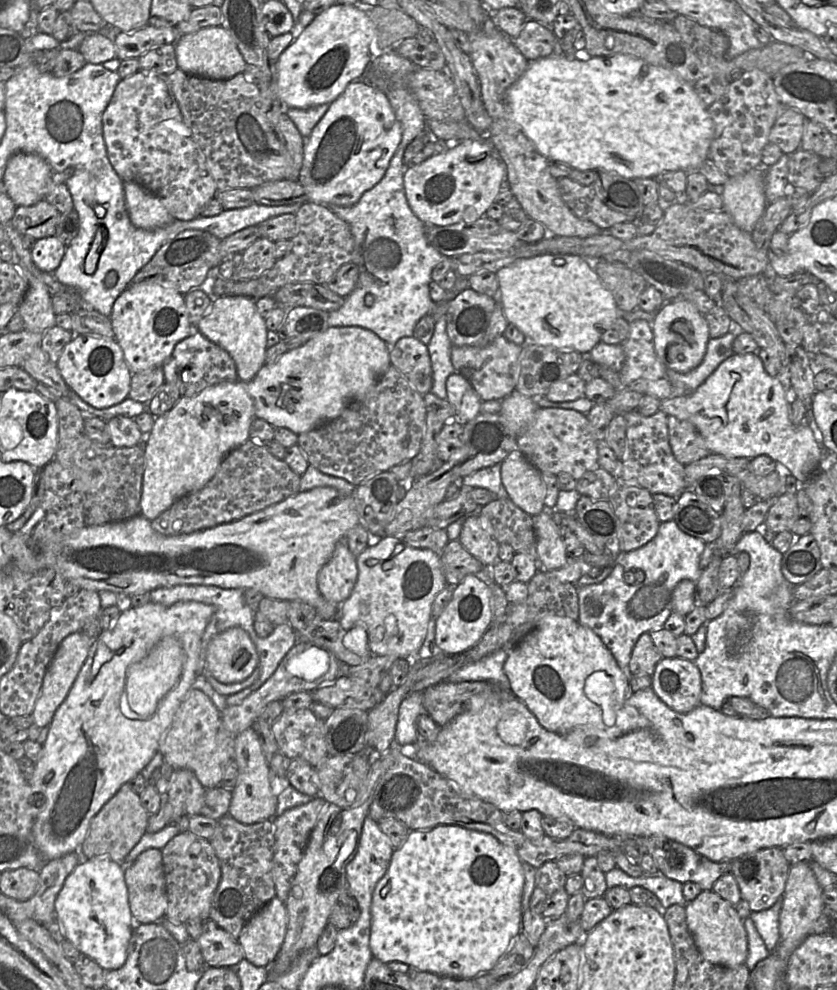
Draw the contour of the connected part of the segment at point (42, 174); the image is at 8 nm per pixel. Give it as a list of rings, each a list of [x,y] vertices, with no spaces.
[[[19,152],[9,158],[2,182],[16,206],[32,206],[51,190],[52,175],[50,165],[42,157]]]

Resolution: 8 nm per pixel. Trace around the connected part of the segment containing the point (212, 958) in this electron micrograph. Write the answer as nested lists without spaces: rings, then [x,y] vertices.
[[[210,919],[204,921],[196,942],[206,966],[232,967],[244,958],[238,941]]]

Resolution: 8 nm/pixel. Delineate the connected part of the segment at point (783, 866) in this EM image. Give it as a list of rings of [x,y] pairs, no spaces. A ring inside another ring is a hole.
[[[776,847],[758,849],[732,861],[731,873],[738,884],[741,899],[749,903],[751,911],[766,910],[782,897],[790,866],[782,849]]]

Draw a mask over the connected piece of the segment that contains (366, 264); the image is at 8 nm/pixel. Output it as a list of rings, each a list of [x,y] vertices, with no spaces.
[[[398,148],[381,181],[366,191],[356,204],[352,206],[328,206],[350,227],[354,238],[353,262],[358,266],[359,277],[354,290],[345,298],[344,304],[338,310],[329,313],[327,322],[329,327],[358,326],[368,329],[391,348],[399,339],[413,336],[417,322],[423,316],[431,314],[435,320],[434,333],[426,345],[433,370],[433,385],[430,392],[441,399],[446,399],[446,381],[455,372],[451,362],[453,345],[447,335],[446,317],[443,316],[437,321],[436,316],[432,313],[435,303],[430,298],[429,293],[429,285],[432,281],[431,273],[434,267],[446,257],[427,242],[424,232],[425,223],[414,214],[408,204],[404,187],[404,174],[409,166],[404,163],[403,150]]]

